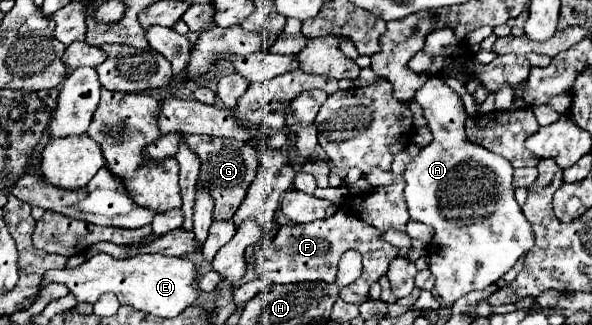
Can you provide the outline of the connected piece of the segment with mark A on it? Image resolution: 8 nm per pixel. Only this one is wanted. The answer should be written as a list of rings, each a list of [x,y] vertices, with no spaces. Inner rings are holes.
[[[431,76],[423,88],[417,90],[415,102],[423,106],[427,112],[427,122],[433,132],[433,142],[411,160],[411,166],[405,168],[403,178],[407,182],[405,186],[405,198],[409,206],[411,220],[423,222],[433,226],[435,236],[431,240],[431,252],[429,252],[429,270],[435,276],[435,290],[445,304],[453,304],[461,296],[483,290],[497,282],[505,272],[513,268],[513,264],[533,250],[535,246],[535,232],[527,218],[521,212],[521,206],[515,200],[515,188],[511,184],[513,178],[513,166],[509,160],[479,148],[479,144],[471,144],[465,140],[465,120],[469,118],[461,98],[437,76]]]

